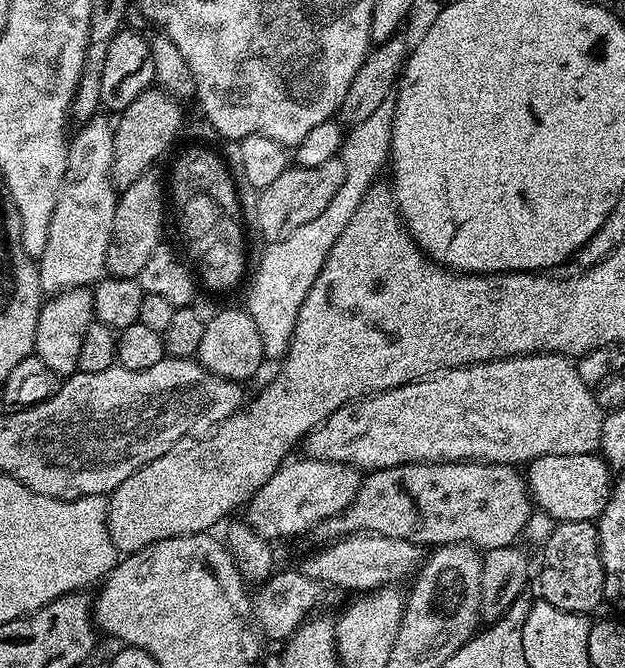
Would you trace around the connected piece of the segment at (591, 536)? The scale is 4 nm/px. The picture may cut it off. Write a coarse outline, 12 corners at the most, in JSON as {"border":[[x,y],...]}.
{"border":[[561,520],[544,544],[539,595],[592,614],[604,598],[600,529]]}

